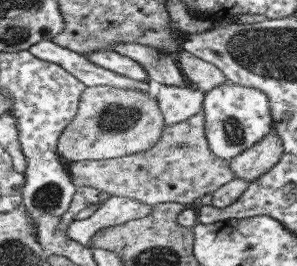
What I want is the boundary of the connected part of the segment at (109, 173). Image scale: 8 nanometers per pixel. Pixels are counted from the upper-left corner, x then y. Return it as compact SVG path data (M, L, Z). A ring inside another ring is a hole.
M201 112L183 122L165 126L157 144L149 150L119 158L71 162L69 173L76 187L92 186L111 197L133 198L149 206L169 202L186 206L235 179L230 162L209 148Z

